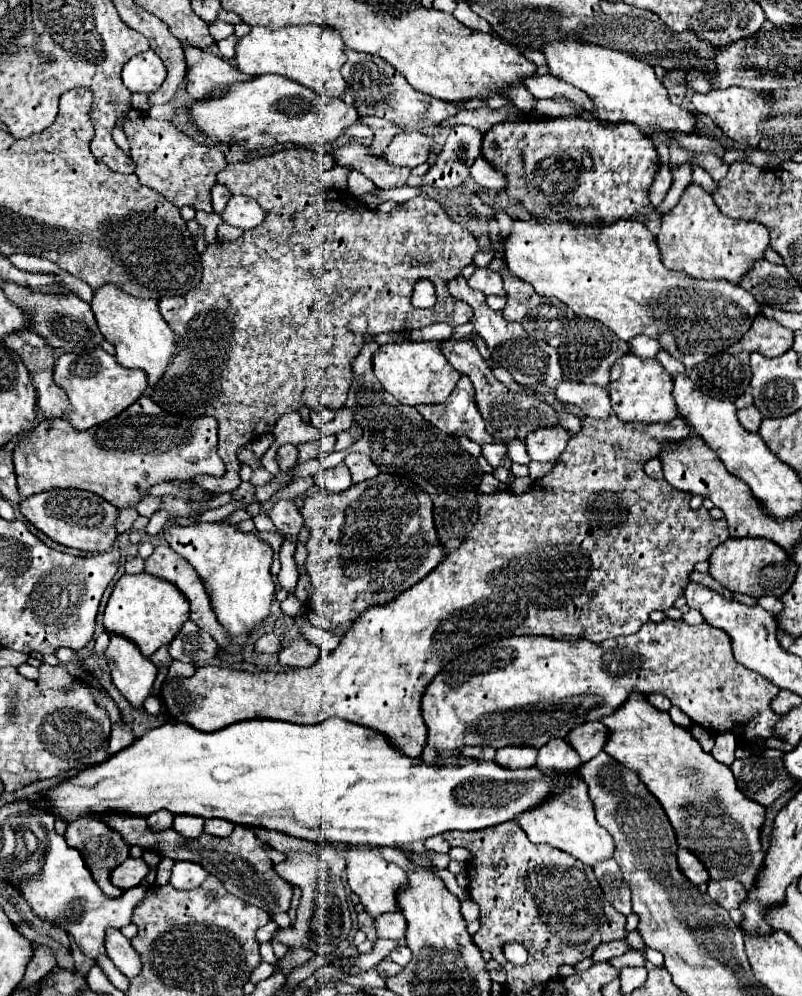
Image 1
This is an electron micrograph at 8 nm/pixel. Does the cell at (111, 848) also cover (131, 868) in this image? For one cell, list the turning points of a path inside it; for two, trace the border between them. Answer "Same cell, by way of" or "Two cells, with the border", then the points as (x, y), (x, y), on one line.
Two cells, with the border (126, 891), (115, 886), (110, 881), (110, 877), (112, 871), (117, 866), (120, 866), (127, 858), (130, 858)

